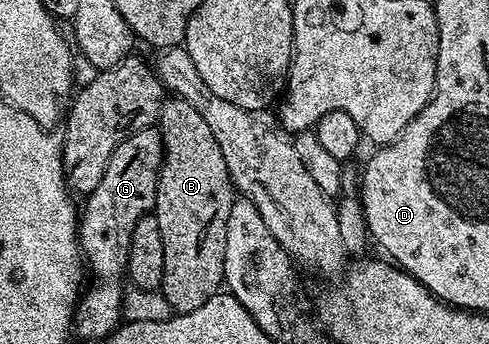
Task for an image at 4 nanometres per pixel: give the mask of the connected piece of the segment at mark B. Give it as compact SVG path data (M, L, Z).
M177 95L171 98L163 100L156 122L162 134L162 170L152 216L160 223L160 235L164 235L164 279L160 292L171 310L179 314L204 307L223 288L224 243L236 190L212 127L204 123L192 103Z

